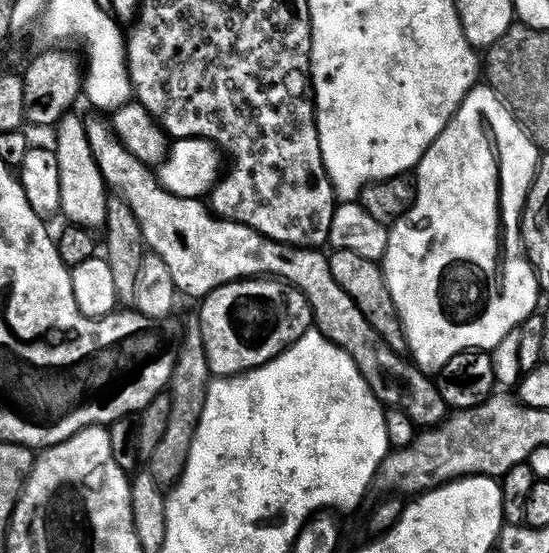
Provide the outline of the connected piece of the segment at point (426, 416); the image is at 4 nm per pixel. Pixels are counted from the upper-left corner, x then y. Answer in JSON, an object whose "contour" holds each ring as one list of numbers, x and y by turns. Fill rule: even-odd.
{"contour":[[91,119,86,129,96,166,100,166,107,189,124,201,132,214,136,214,147,249,168,266,172,282,176,282,183,297,205,298,226,284,251,278,274,277,290,284,308,298,308,306,314,315,314,328,356,362,364,382,368,382,383,406,390,410,403,410,415,426,423,424,421,427,426,430,443,423,448,407,438,392,437,383,405,355,394,352,392,346,388,346,388,342,368,326,368,318,360,314,356,302,352,302,336,282,325,251,267,240,248,226,214,215,201,199,189,200,172,194,159,184,147,164,140,162,119,142,107,121,105,124,102,120]]}

